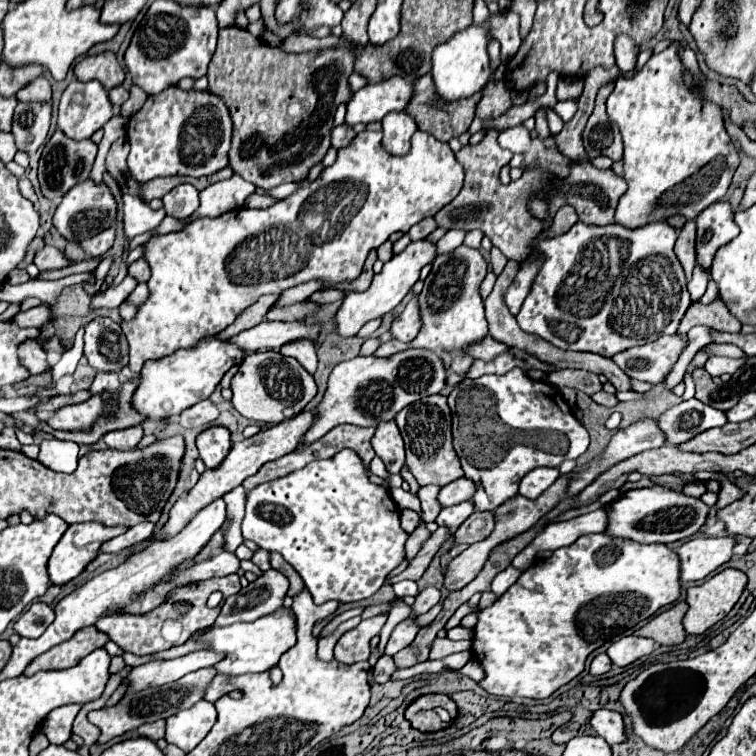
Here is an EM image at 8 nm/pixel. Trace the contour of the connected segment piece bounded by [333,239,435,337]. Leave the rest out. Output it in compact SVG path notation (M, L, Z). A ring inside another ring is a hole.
M421 239L421 241L413 241L407 245L405 251L401 251L399 255L393 255L391 261L387 261L381 269L381 273L377 273L371 281L371 287L363 293L349 293L343 301L343 305L339 307L339 311L335 313L335 329L341 337L353 337L359 333L359 329L371 321L371 319L379 319L383 317L385 313L393 311L401 301L403 297L411 291L411 287L417 283L419 279L419 271L423 269L423 265L431 263L435 259L435 245L427 239Z

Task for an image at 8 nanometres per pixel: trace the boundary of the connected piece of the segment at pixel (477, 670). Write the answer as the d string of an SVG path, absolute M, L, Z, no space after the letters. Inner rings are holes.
M471 657L469 661L467 661L467 665L465 667L461 667L461 669L457 669L455 673L461 673L461 675L467 675L467 677L471 677L473 681L479 681L481 677L483 677L483 669L481 669L481 665Z

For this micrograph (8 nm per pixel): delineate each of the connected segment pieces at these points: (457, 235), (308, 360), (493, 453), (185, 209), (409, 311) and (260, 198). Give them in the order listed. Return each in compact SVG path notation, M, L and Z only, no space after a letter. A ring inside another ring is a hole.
M449 229L437 241L437 255L443 255L443 253L449 253L449 251L457 249L463 243L463 237L465 237L465 231L461 231L461 229Z
M297 339L297 343L285 343L285 347L281 347L281 355L295 357L309 373L317 369L317 355L309 339Z
M515 367L511 369L509 373L505 375L481 375L479 379L463 379L451 393L449 393L449 407L451 407L451 413L453 413L453 449L457 453L457 457L461 459L461 465L463 465L463 471L465 471L465 477L473 479L477 483L477 491L475 495L471 497L471 501L475 503L475 509L477 511L493 511L497 509L501 503L505 503L509 497L517 495L517 487L519 487L519 481L523 479L525 473L529 473L531 469L535 467L541 467L541 465L547 465L547 467L559 467L565 459L577 459L579 455L583 455L589 447L589 433L587 429L583 427L583 423L579 423L571 411L571 407L567 405L567 401L563 399L561 391L545 381L535 381L531 379L523 369Z
M189 183L177 185L163 197L163 207L167 215L183 219L185 215L191 215L199 207L199 191Z
M411 299L405 307L405 311L399 315L399 319L395 319L391 323L391 335L393 339L397 341L411 341L415 339L415 335L419 333L421 329L421 319L419 319L419 305L417 305L417 299Z
M253 193L246 199L244 207L247 207L249 209L265 209L272 206L277 201L278 200L269 196L267 193L264 193L263 195Z

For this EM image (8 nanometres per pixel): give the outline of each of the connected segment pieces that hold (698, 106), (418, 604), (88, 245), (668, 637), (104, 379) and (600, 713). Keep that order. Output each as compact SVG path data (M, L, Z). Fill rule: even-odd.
M671 41L671 45L663 53L653 55L635 77L619 77L615 81L613 93L607 99L607 115L613 123L619 125L623 135L623 167L625 181L629 185L617 203L615 223L629 229L655 221L667 221L673 215L695 219L703 209L727 193L731 177L739 165L739 155L731 137L727 135L721 107L709 103L697 89L685 85L685 65L679 57L679 47L679 41Z
M427 587L427 589L423 589L423 591L415 597L415 603L413 603L411 611L413 611L415 615L427 613L433 605L437 605L437 603L439 603L439 599L441 599L439 589L437 589L437 587Z
M115 227L105 229L101 235L95 235L93 239L85 239L81 247L87 257L101 257L113 247L113 239L115 239Z
M685 601L675 603L671 609L655 615L645 627L637 629L635 635L651 637L659 645L677 645L677 643L683 643L685 637L687 637L687 633L683 629L683 617L687 613L687 607L689 605Z
M103 371L103 373L97 373L93 385L91 385L91 393L103 393L103 391L117 391L121 387L121 381L119 381L119 375L113 375L111 371Z
M597 709L591 715L589 723L595 729L595 733L601 735L609 745L625 741L625 725L623 725L621 713L609 711L609 709Z

